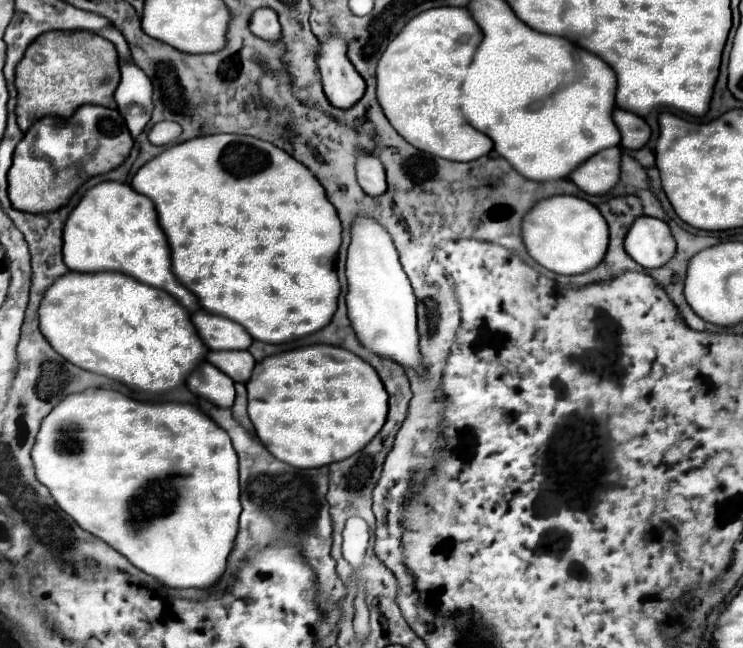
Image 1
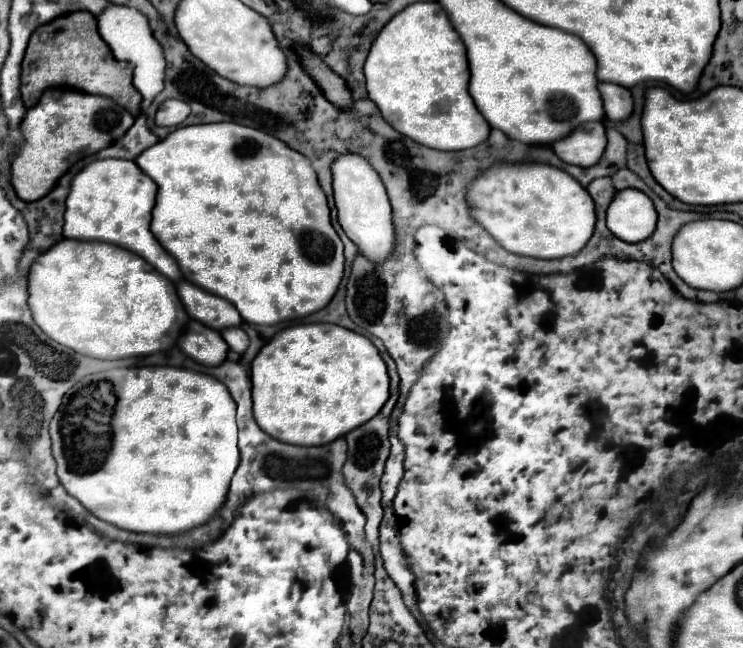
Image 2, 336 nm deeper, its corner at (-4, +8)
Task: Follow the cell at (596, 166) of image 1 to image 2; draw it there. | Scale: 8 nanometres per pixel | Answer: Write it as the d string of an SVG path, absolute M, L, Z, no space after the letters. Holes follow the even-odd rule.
M582 124L574 136L568 136L566 140L558 140L558 144L552 146L552 150L558 154L560 160L580 166L580 168L590 168L600 162L604 150L606 150L608 138L604 124Z

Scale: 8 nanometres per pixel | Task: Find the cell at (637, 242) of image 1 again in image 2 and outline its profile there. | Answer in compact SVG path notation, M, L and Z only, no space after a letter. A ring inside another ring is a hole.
M634 188L616 192L606 214L608 230L628 244L648 240L656 230L658 214L652 200L644 192Z

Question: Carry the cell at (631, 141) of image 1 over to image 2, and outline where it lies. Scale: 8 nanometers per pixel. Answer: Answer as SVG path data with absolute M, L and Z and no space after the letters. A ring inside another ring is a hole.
M600 84L598 88L600 88L602 100L604 100L606 118L610 122L622 122L632 116L634 100L632 100L630 90L624 88L624 98L622 98L622 88L618 88L616 84Z

